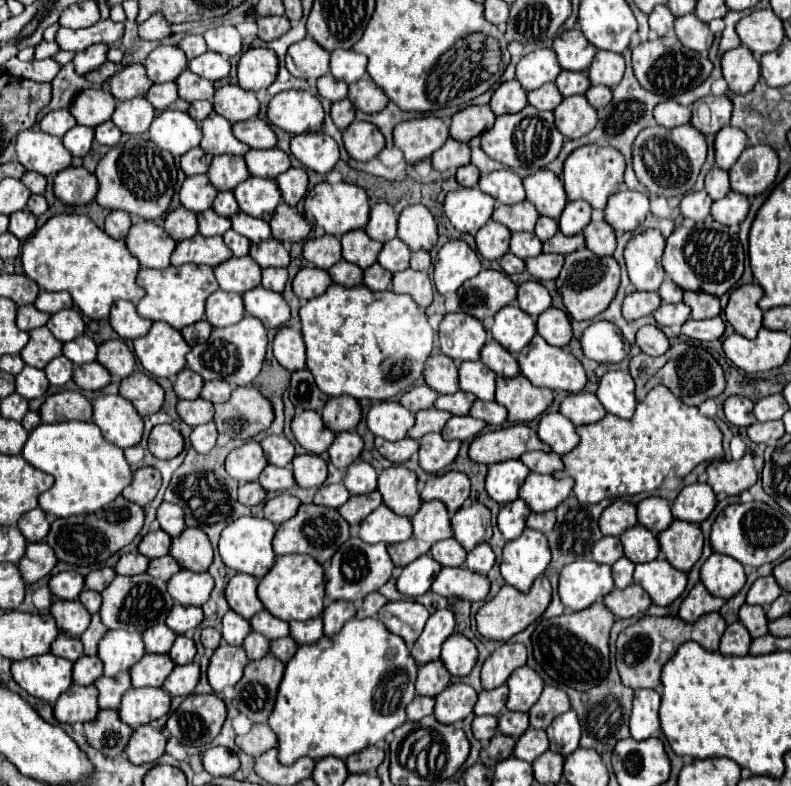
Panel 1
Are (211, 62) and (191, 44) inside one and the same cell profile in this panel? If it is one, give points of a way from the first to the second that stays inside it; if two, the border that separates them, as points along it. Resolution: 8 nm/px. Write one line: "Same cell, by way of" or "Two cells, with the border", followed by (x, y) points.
Two cells, with the border (188, 63), (192, 59), (195, 59), (196, 57), (199, 57), (200, 55), (203, 55), (204, 53), (206, 53), (206, 51), (208, 51)

